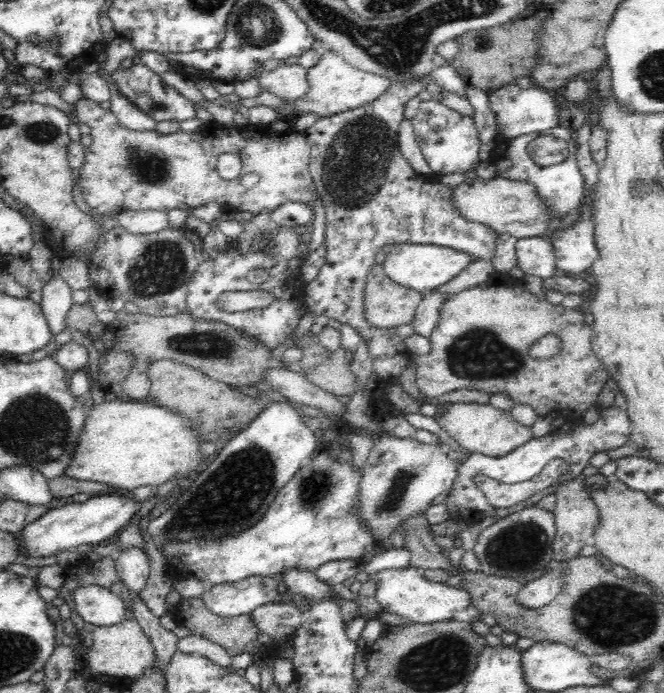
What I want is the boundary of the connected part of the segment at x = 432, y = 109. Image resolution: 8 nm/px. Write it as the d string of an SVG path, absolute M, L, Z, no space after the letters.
M438 100L422 101L416 116L411 118L411 124L415 132L415 140L418 142L422 154L432 175L464 174L468 170L477 170L477 165L482 162L478 158L480 152L480 139L474 125L473 117L459 114Z

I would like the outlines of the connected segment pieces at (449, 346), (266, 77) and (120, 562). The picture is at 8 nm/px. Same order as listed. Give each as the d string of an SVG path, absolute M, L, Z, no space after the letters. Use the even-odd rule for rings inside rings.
M492 274L486 282L446 296L440 319L429 342L432 352L426 356L412 356L412 366L416 367L416 386L420 394L428 398L438 398L446 392L468 388L478 391L505 392L514 403L530 405L539 416L569 417L585 413L590 406L598 403L598 394L604 384L611 379L592 349L592 326L584 323L586 309L572 310L562 304L552 305L540 300L526 289L521 279ZM553 333L560 339L562 348L550 358L530 357L528 350L544 336Z
M283 63L272 71L258 68L251 77L258 79L260 92L268 91L284 101L296 101L308 92L308 79L303 66Z
M130 547L123 550L115 559L119 580L129 589L130 593L144 590L150 572L148 555L141 547Z

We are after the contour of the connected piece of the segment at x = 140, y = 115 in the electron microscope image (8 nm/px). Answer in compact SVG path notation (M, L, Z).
M114 88L111 96L111 112L118 117L120 124L128 130L134 132L148 132L148 130L155 130L156 120L151 116L146 115L142 110L136 109L128 98L122 96Z

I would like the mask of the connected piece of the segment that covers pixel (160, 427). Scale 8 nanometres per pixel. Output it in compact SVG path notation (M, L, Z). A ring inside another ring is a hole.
M105 400L86 411L82 434L65 468L65 476L101 482L123 490L134 490L139 486L155 489L202 466L198 446L204 442L195 426L179 412L152 402Z

